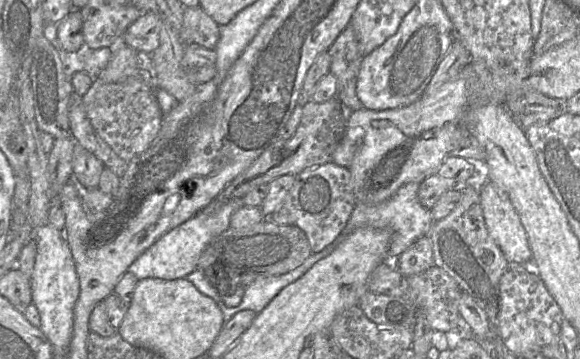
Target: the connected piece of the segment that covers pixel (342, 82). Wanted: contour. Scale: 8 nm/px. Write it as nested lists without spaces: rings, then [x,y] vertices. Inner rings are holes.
[[[349,24],[328,48],[330,72],[337,79],[337,98],[351,111],[363,108],[356,94],[357,80],[364,55],[353,27]]]

